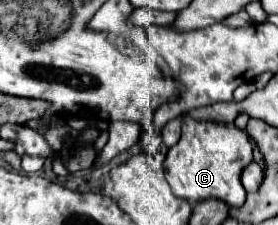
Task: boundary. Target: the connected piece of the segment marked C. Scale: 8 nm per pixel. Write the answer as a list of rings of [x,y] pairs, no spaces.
[[[183,117],[181,139],[175,143],[163,161],[165,181],[169,183],[175,197],[185,201],[219,199],[229,207],[241,207],[245,203],[245,189],[241,187],[241,169],[253,161],[253,147],[245,131],[211,121],[195,121]]]

